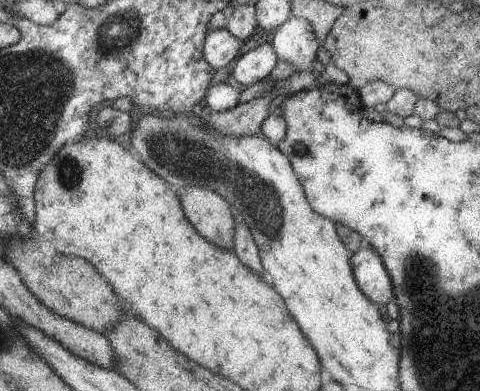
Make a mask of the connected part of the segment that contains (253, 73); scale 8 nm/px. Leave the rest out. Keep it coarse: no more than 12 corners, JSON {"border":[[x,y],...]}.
{"border":[[264,43],[231,64],[238,83],[251,86],[267,78],[278,60]]}

